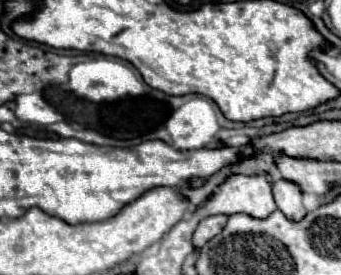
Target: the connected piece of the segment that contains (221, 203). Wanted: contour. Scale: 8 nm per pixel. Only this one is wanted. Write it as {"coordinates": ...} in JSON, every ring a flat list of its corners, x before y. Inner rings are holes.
{"coordinates":[[229,175,217,191,197,207,203,217,209,215,233,215,247,213,251,217,263,219,275,211,275,201,271,195,271,183,265,175]]}

